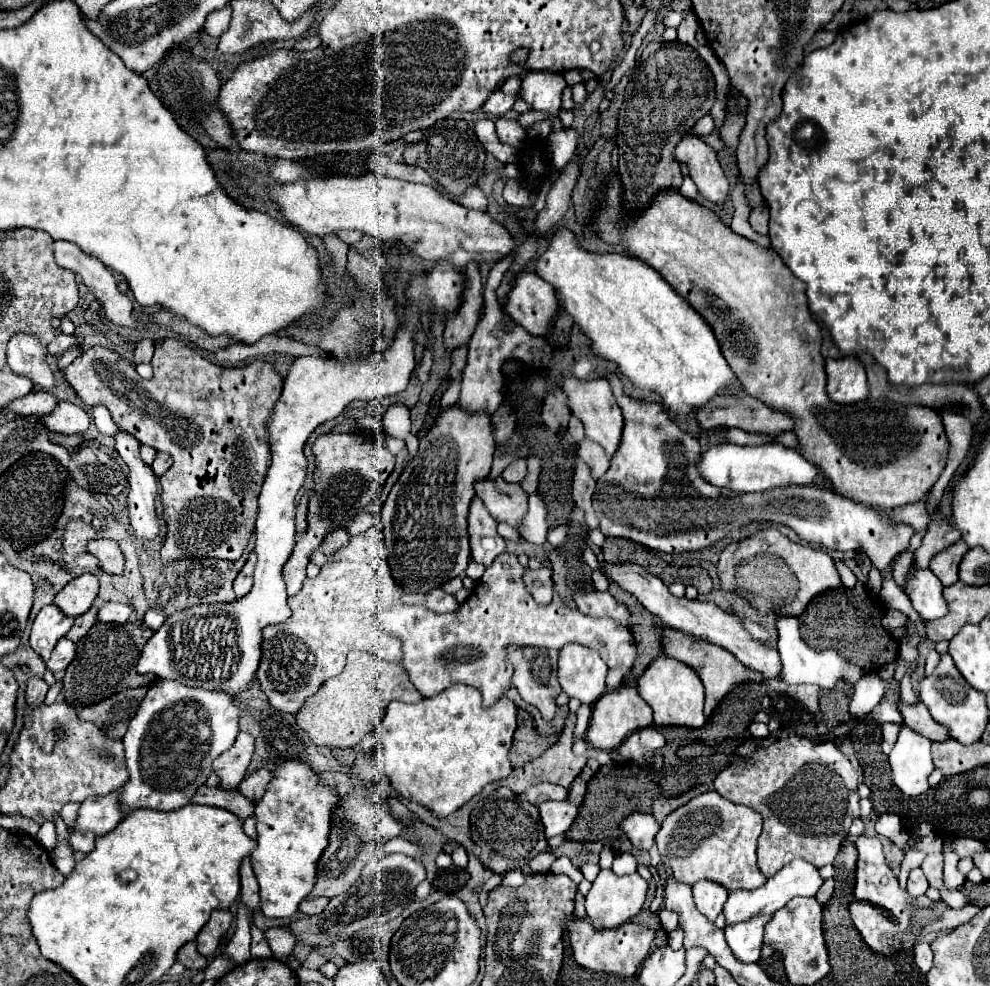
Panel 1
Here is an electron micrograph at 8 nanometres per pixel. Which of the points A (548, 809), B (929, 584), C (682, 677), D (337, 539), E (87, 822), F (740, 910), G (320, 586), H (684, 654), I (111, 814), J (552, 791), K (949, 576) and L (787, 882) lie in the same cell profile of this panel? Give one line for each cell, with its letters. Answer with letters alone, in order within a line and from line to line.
A
B
C
D
E I
F L
G
H
J
K

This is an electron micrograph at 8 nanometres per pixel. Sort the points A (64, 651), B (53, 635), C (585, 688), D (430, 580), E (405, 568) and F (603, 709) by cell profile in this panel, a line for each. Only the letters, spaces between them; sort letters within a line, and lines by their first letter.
A
B
C
D E
F

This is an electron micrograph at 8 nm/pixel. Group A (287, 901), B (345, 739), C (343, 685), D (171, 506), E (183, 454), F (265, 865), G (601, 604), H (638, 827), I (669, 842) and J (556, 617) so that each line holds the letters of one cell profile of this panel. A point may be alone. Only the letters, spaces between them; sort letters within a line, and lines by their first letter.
A F
B C
D E
G
H
I
J

